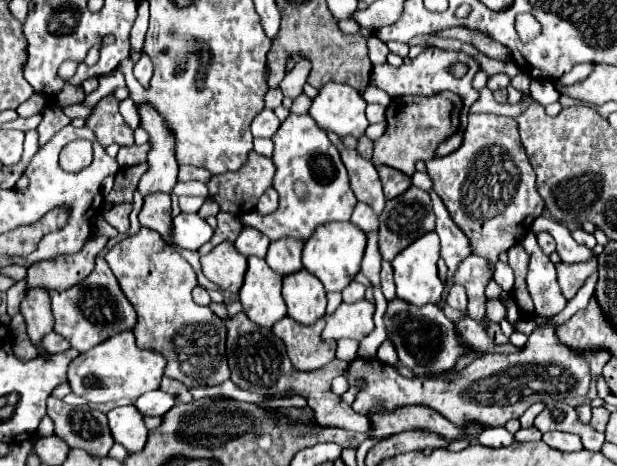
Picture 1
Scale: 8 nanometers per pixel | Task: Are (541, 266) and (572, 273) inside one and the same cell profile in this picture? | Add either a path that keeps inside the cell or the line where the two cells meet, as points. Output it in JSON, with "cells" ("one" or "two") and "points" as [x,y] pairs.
{"cells":"two","points":[[555,265],[557,272],[557,281],[560,290],[562,291],[562,294],[564,295],[564,298],[566,298],[567,301]]}

